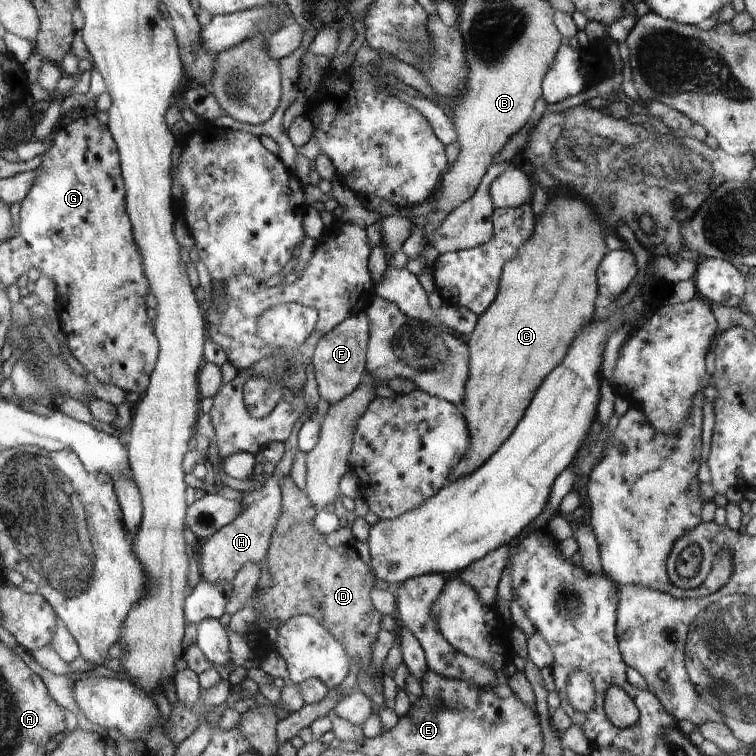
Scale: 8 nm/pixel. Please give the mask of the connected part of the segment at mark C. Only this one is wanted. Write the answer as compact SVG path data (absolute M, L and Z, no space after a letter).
M570 194L551 196L544 211L538 216L538 228L533 228L532 240L526 240L518 250L520 260L510 260L506 272L502 272L502 292L497 292L494 308L490 306L477 320L476 326L465 340L474 352L474 380L470 380L470 400L462 404L466 408L465 419L471 432L470 452L451 471L450 482L480 468L522 420L534 392L542 380L564 360L570 342L578 336L582 326L594 318L596 270L606 256L604 234L590 208L580 198Z

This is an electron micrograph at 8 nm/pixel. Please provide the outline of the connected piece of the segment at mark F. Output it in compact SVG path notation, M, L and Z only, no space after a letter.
M364 313L349 317L320 338L313 354L314 374L320 398L330 405L344 399L363 381L369 335L369 318Z

